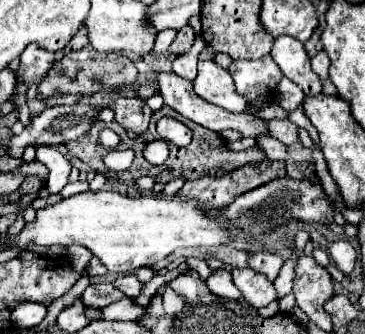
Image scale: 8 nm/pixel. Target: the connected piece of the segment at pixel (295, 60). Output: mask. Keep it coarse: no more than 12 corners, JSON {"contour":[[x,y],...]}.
{"contour":[[276,37],[270,55],[306,95],[322,81],[298,39]]}

